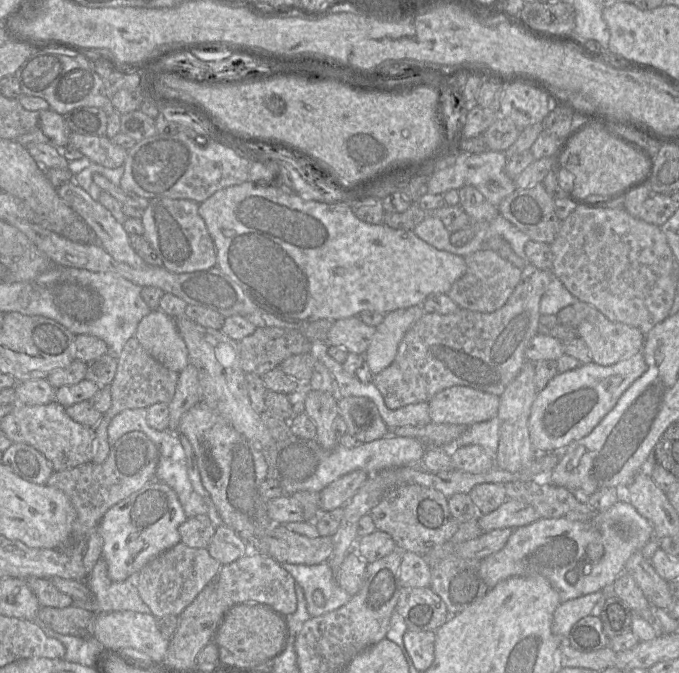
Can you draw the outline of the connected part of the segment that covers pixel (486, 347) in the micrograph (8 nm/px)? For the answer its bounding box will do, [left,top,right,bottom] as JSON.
[372,263,554,410]

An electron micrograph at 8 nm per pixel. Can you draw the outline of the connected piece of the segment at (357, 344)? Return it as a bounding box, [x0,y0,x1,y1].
[326,317,376,355]

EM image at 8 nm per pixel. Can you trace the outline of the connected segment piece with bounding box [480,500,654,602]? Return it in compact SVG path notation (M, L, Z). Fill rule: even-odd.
M619 500L606 511L598 512L591 522L540 518L516 528L501 550L481 560L480 575L488 588L510 577L543 576L557 591L561 602L597 591L604 591L606 595L606 591L624 571L630 556L641 550L652 538L652 524L629 501ZM590 543L603 545L604 554L598 561L589 561L586 557L586 547ZM586 564L591 565L589 574L583 572ZM572 570L578 573L575 584L566 580L567 572Z

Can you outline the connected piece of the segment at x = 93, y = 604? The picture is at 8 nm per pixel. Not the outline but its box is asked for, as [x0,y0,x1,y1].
[75,557,150,614]

